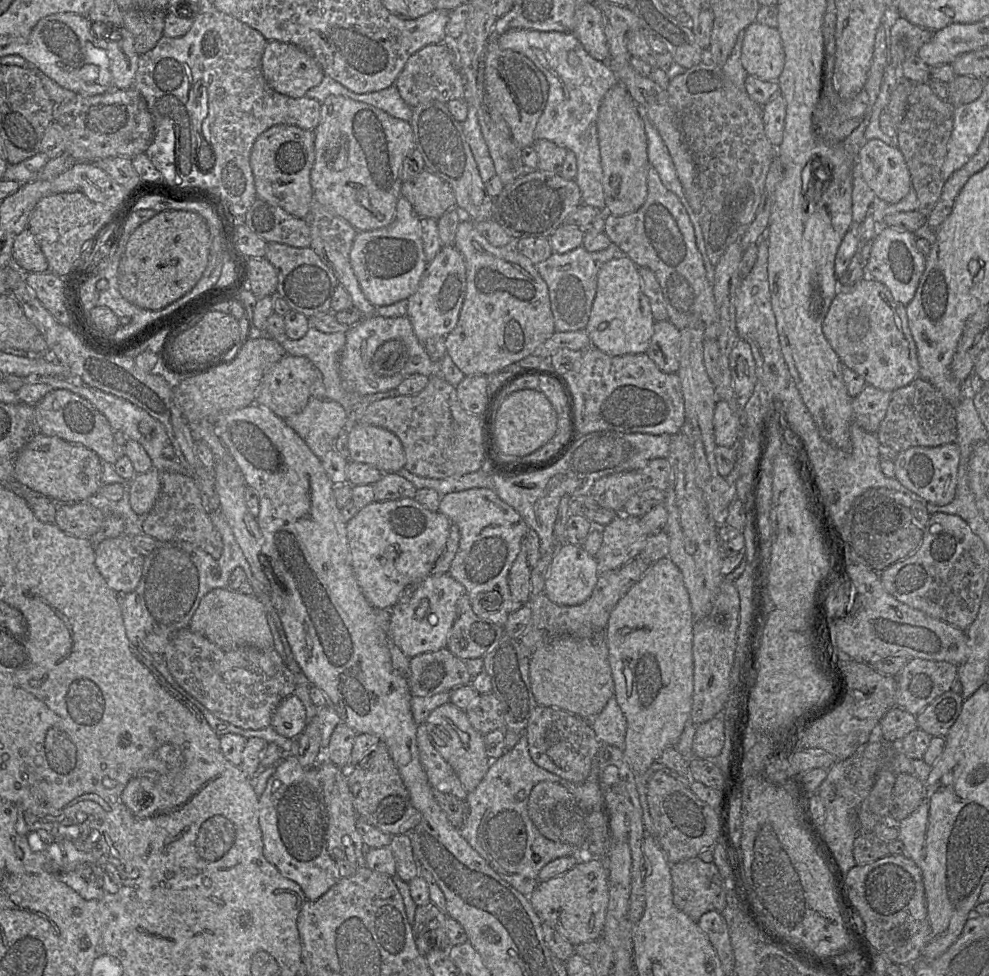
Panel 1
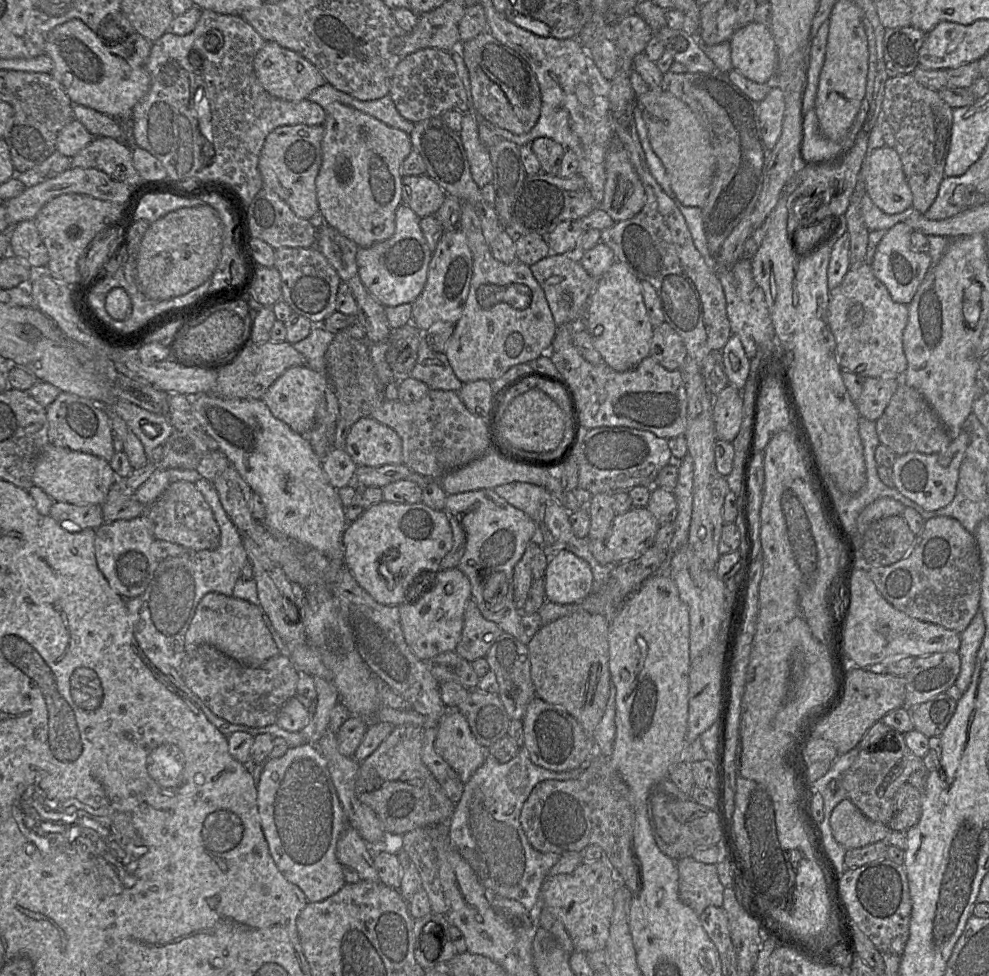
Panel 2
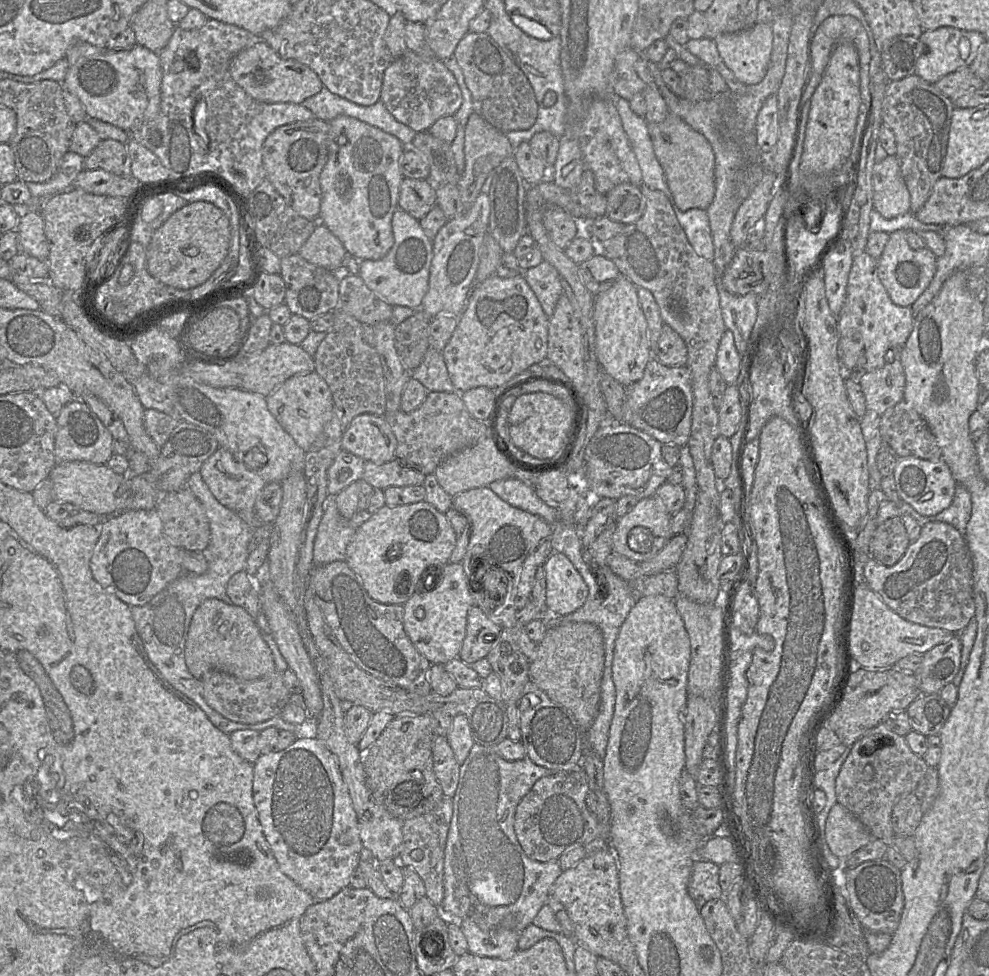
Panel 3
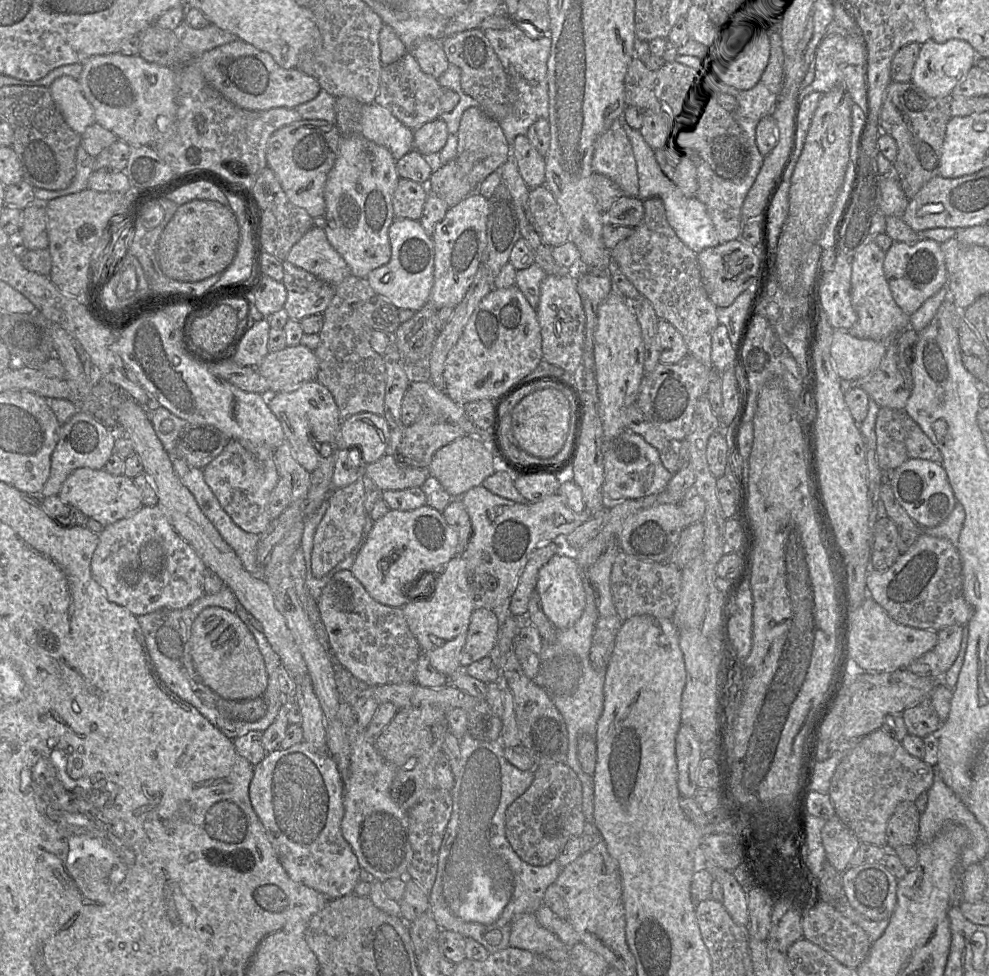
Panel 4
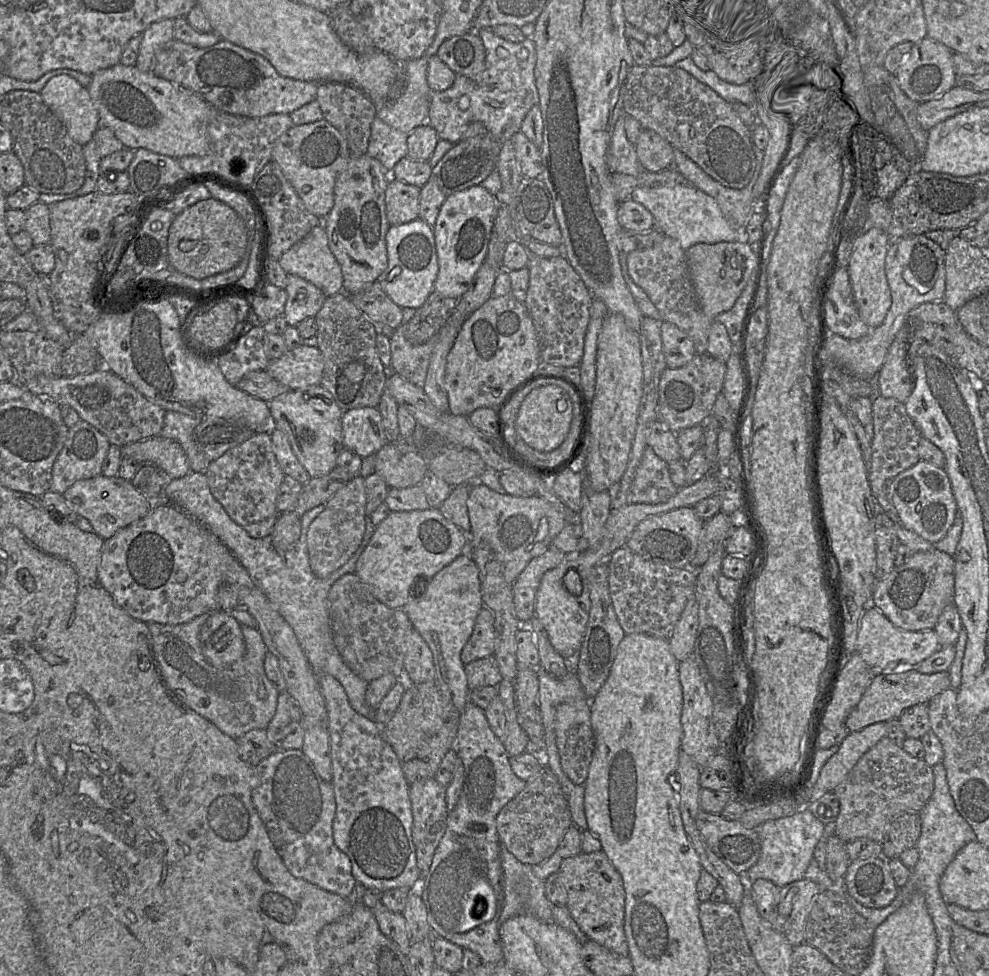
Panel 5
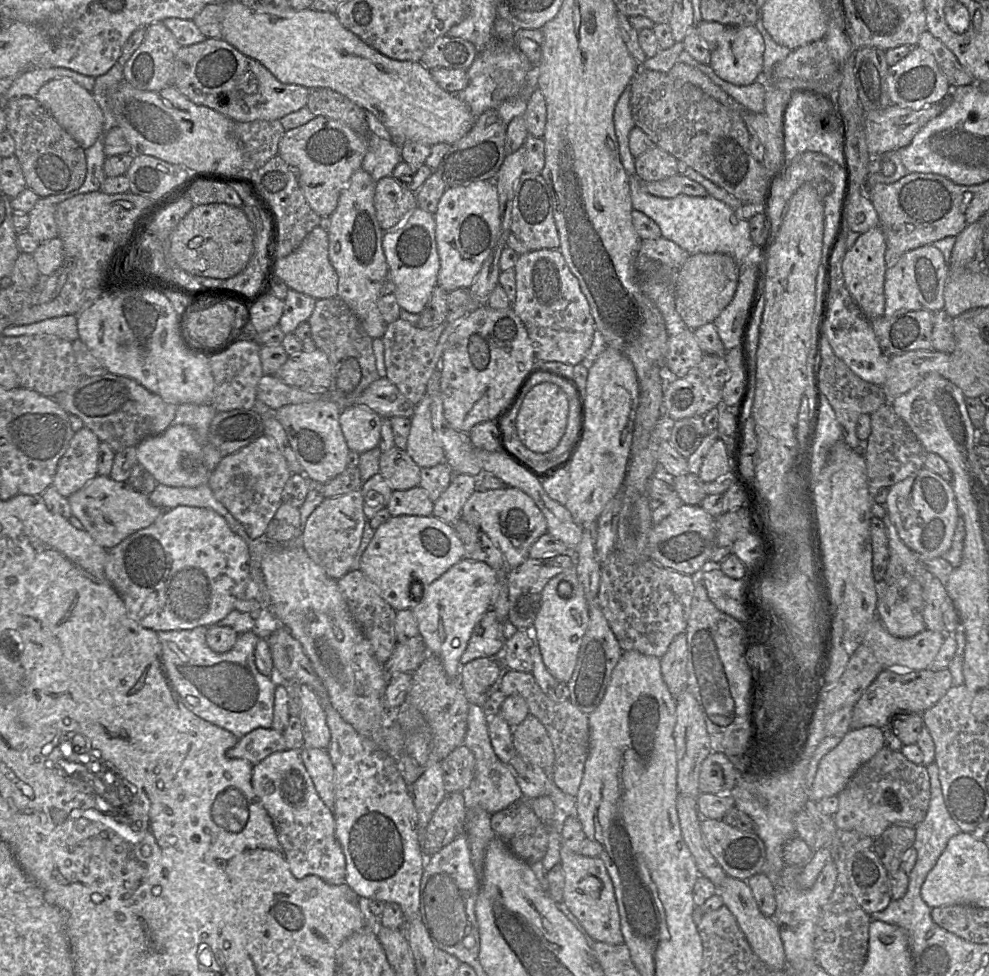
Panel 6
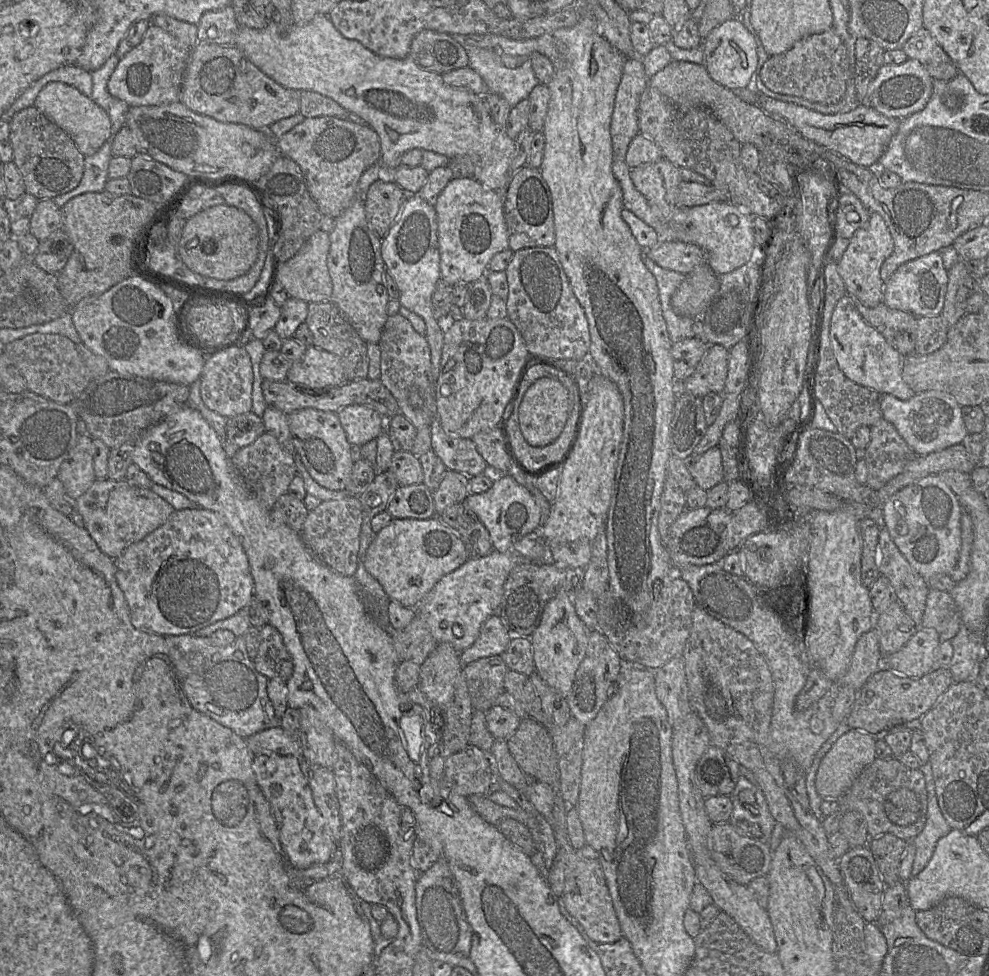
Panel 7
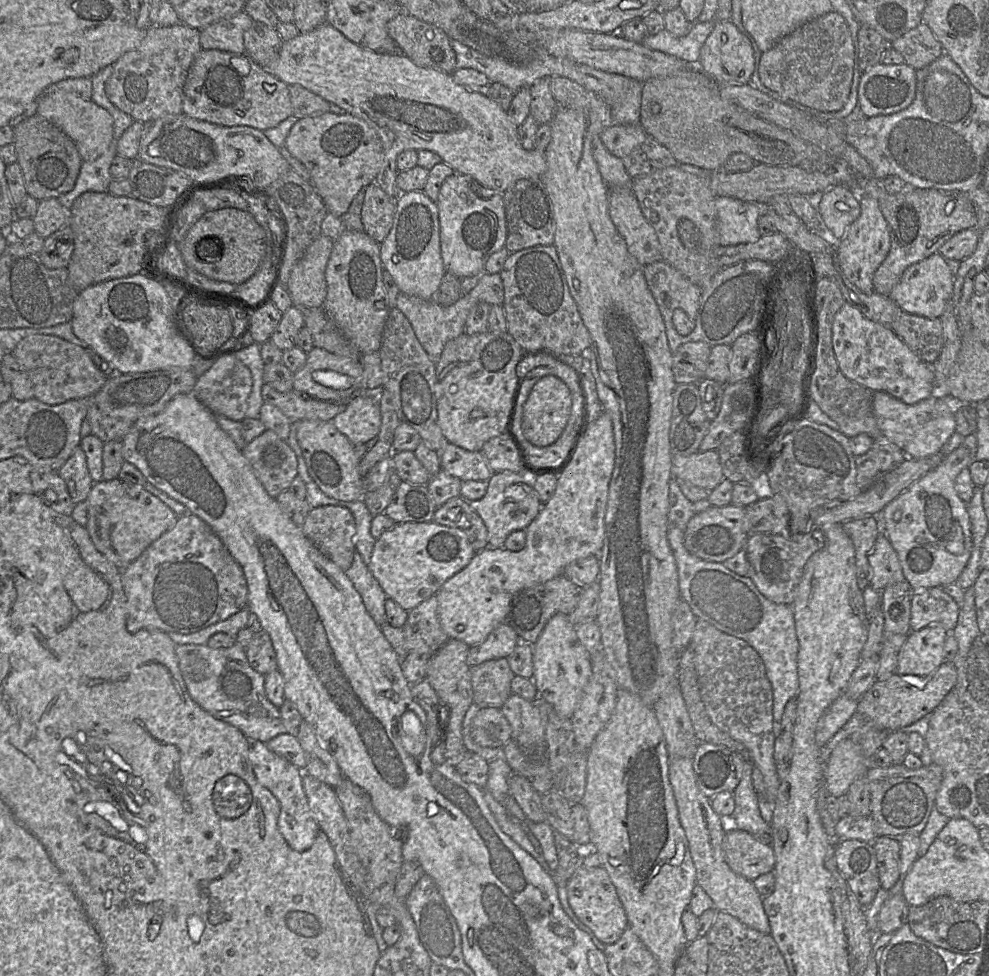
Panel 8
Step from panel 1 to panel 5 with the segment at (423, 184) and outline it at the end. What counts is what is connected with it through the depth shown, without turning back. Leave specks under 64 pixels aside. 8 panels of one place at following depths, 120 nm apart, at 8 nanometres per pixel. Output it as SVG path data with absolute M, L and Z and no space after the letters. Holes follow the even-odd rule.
M390 179L385 191L386 217L390 226L419 218L420 189L397 179Z

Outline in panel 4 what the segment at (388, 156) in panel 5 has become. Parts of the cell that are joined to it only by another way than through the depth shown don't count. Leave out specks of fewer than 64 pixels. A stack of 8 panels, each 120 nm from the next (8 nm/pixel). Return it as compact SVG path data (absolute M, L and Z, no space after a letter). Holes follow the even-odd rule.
M377 103L362 106L360 134L387 148L395 160L413 148L413 130L405 126L388 109Z

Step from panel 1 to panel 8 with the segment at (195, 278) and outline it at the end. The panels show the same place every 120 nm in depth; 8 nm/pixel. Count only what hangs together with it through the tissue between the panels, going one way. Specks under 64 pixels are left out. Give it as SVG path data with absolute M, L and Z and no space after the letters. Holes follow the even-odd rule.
M207 211L187 232L179 250L189 269L214 281L241 285L255 274L265 256L266 233L248 211Z

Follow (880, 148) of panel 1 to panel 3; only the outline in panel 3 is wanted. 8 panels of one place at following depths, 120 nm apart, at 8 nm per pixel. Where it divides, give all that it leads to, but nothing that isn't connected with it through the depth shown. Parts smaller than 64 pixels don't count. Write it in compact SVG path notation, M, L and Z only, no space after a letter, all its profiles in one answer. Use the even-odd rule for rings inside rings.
M887 155L883 161L875 163L872 183L873 209L885 219L910 212L910 194L896 155Z

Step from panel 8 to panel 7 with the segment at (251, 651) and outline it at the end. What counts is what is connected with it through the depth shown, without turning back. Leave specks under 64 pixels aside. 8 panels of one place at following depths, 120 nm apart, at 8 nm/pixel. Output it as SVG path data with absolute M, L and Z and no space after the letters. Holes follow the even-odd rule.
M270 624L260 628L259 647L253 664L268 679L279 677L287 681L293 673L293 661L281 634Z

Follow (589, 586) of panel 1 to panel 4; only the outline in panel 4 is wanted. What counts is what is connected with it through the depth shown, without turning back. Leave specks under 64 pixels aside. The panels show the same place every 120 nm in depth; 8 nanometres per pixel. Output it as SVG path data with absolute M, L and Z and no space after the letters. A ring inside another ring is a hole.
M555 554L539 570L535 590L539 594L542 609L556 630L571 627L582 615L586 605L583 574L575 558Z

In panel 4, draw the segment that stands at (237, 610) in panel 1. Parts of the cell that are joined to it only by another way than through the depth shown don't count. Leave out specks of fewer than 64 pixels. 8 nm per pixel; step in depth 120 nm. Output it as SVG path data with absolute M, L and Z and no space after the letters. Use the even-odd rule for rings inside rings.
M216 606L205 608L192 624L190 650L202 682L221 698L242 700L265 692L268 676L264 658L254 636L235 612Z

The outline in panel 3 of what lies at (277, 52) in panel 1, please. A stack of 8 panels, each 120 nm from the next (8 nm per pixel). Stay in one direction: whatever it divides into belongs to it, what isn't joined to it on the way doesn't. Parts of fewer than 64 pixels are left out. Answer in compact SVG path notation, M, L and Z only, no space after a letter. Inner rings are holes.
M258 40L235 56L230 66L230 75L254 100L271 104L302 104L307 98L319 93L324 86L312 69L296 60L281 58L263 40Z

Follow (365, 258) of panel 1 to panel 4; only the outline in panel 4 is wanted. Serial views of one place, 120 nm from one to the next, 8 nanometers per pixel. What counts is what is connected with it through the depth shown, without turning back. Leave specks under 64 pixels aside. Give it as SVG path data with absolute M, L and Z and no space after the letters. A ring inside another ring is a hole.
M395 218L389 227L391 258L383 266L373 269L366 276L371 288L390 301L397 309L414 312L421 309L430 295L434 281L434 244L418 220Z

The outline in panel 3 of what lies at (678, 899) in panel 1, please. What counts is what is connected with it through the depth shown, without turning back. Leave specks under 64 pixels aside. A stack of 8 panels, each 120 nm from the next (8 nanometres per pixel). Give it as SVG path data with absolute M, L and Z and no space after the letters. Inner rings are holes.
M694 861L688 882L688 893L700 911L710 900L724 898L719 884L719 865L707 861Z

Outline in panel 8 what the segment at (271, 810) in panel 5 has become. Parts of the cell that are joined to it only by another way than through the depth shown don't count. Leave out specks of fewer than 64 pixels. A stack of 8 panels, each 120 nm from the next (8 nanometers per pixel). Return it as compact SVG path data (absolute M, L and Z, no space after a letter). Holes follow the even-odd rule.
M261 741L251 742L249 759L258 782L266 787L280 804L278 818L280 833L293 850L303 852L309 849L314 843L320 827L310 810L308 798L303 788L304 771L272 752Z

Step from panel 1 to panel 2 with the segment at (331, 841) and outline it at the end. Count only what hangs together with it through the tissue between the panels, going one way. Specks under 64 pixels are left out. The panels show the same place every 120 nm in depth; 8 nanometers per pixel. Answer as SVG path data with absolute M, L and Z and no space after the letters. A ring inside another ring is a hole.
M350 825L345 828L337 842L336 856L343 866L355 869L361 880L379 881L373 856L367 851L366 841Z

